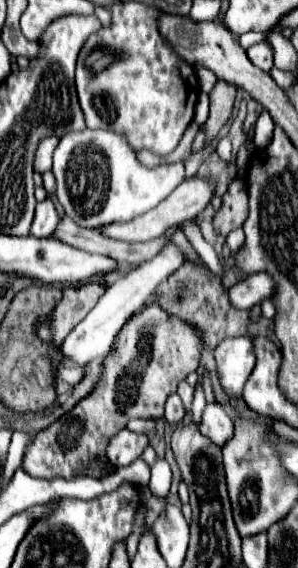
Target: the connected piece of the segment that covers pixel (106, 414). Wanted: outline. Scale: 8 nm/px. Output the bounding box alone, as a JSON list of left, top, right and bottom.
[21,304,203,478]

